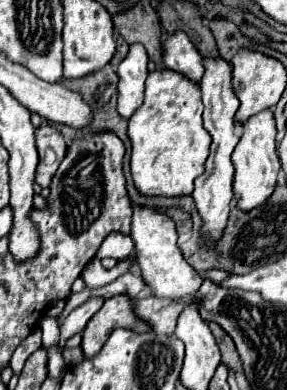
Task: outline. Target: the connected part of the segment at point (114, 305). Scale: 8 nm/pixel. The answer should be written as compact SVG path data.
M127 295L111 297L103 303L103 307L89 319L83 331L83 353L85 357L93 357L101 351L105 341L109 339L113 329L133 329L137 333L151 331L151 325L139 319L133 311L133 301Z

